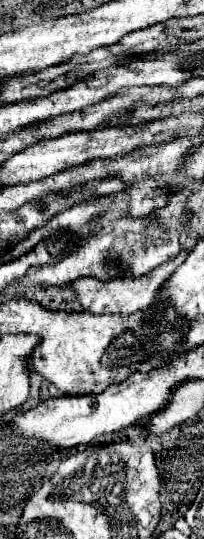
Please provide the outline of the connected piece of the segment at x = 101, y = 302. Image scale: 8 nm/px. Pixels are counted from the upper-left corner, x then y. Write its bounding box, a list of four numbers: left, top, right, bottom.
[76,252,188,314]

